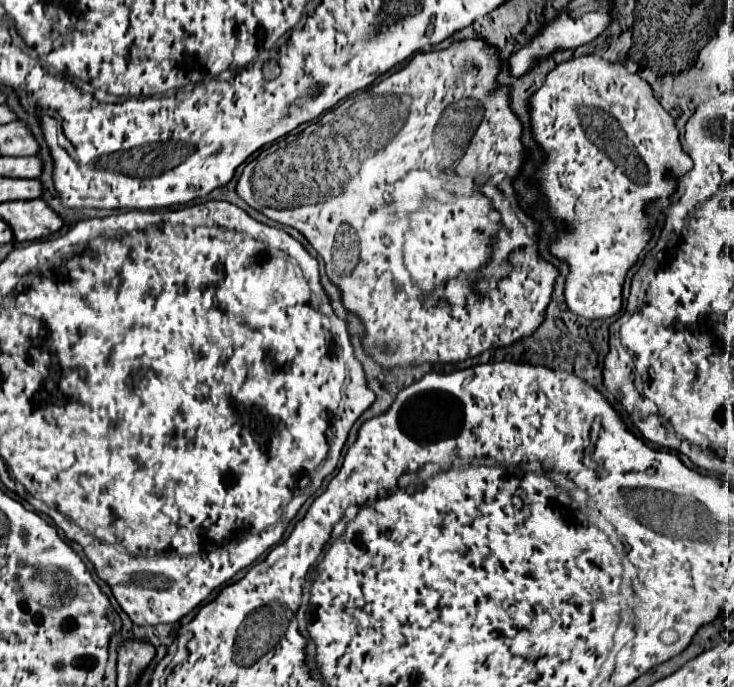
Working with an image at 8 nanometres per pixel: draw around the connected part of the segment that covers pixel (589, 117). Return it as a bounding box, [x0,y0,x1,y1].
[530,56,692,320]

